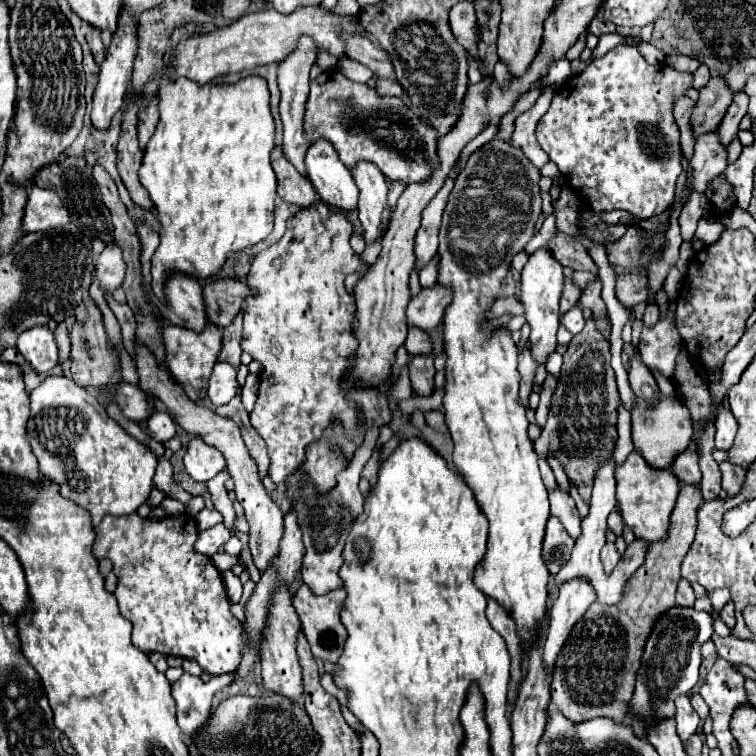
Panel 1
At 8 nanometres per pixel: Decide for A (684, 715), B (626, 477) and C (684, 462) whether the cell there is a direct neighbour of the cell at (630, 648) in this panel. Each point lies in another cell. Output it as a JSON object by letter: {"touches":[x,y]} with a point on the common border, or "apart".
{"A":"apart","B":{"touches":[669,519]},"C":{"touches":[691,484]}}

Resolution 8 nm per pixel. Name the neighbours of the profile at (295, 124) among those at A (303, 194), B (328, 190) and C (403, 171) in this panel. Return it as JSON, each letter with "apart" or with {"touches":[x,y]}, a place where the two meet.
{"A":{"touches":[294,166]},"B":{"touches":[304,160]},"C":{"touches":[304,112]}}

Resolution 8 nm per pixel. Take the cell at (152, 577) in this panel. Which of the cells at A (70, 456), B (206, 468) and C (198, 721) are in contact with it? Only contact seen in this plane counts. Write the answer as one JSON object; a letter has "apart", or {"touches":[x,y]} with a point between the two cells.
{"A":{"touches":[113,515]},"B":"apart","C":{"touches":[222,674]}}

